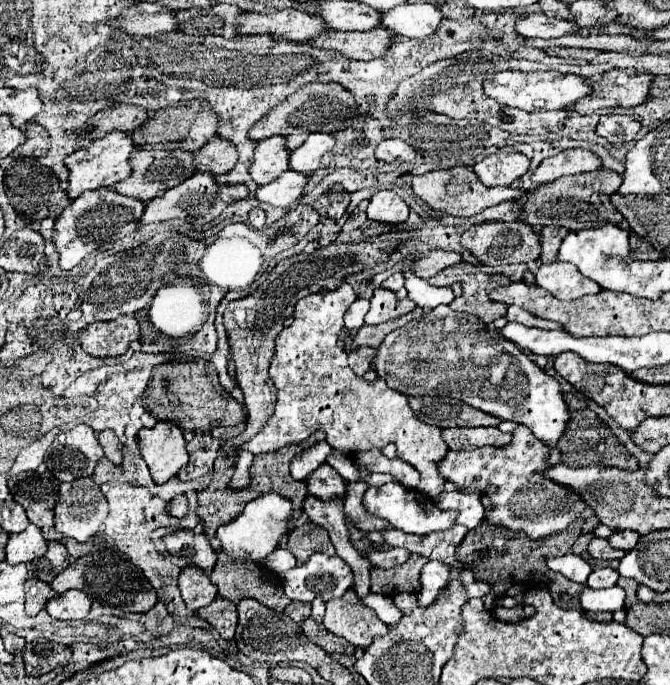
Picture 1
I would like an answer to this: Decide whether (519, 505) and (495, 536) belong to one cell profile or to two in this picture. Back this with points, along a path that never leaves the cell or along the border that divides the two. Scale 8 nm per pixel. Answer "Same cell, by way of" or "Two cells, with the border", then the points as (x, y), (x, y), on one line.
Two cells, with the border (484, 520), (508, 527), (511, 531), (523, 532), (531, 539), (542, 539), (547, 535), (567, 529)

